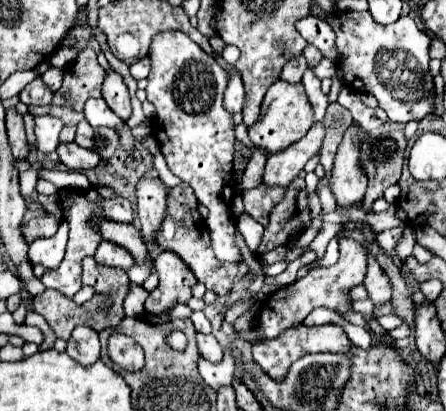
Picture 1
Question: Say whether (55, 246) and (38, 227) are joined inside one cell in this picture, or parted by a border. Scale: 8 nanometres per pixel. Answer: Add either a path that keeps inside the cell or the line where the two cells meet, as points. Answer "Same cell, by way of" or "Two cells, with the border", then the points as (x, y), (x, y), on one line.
Two cells, with the border (30, 243), (33, 242), (33, 240), (39, 238), (50, 238), (51, 236), (55, 236), (61, 222)

